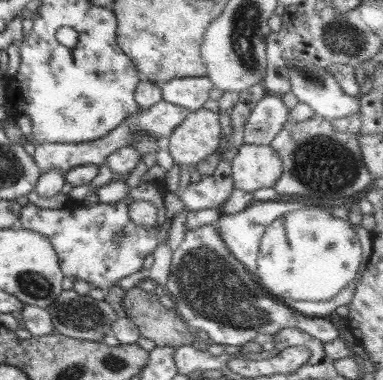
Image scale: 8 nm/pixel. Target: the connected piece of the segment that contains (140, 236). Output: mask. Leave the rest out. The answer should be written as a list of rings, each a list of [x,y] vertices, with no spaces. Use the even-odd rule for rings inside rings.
[[[159,181],[141,182],[131,188],[123,200],[112,204],[98,202],[73,209],[64,205],[41,208],[29,202],[20,211],[21,228],[36,231],[51,242],[65,277],[85,280],[92,288],[102,289],[106,293],[119,279],[141,271],[145,257],[154,254],[157,249],[156,233],[161,221],[148,228],[133,223],[128,214],[129,204],[143,197],[148,202],[157,203],[165,197],[165,193],[166,188],[159,186]],[[118,237],[120,242],[116,244]]]

